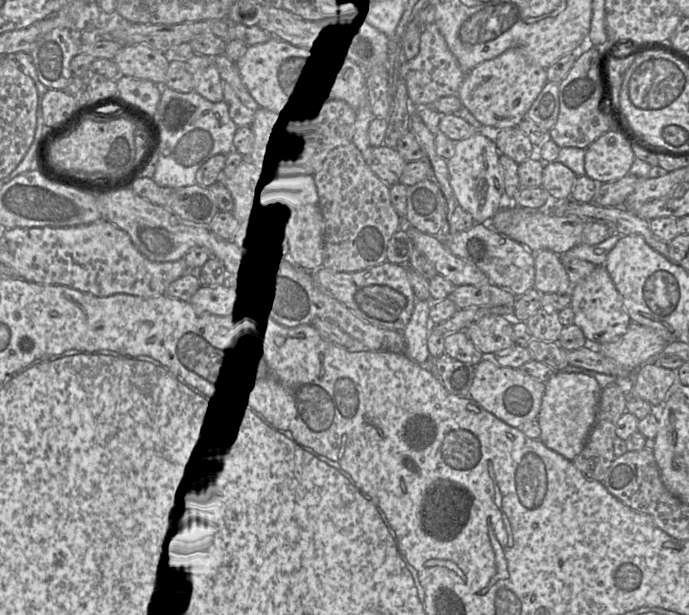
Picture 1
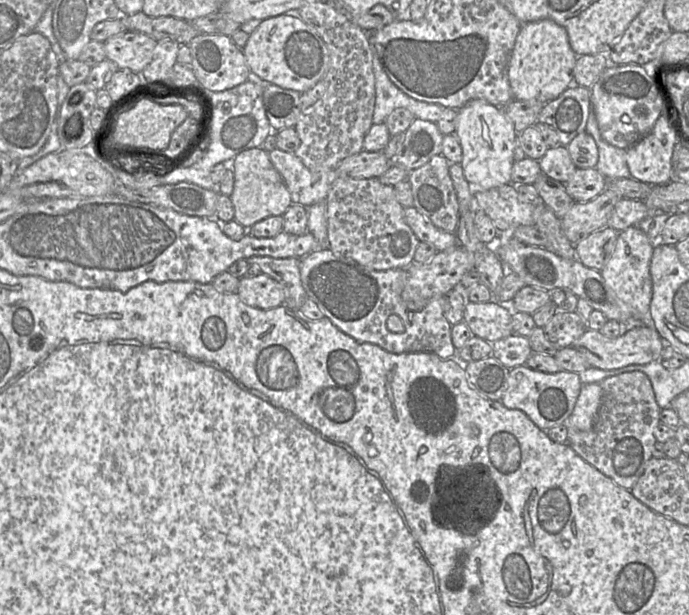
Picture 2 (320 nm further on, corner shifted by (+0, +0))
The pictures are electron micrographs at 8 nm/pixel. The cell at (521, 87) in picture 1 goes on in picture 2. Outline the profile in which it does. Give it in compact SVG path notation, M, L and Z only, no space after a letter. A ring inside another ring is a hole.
M544 19L522 25L511 53L508 68L509 84L516 100L548 103L574 84L577 54L570 46L565 28Z

